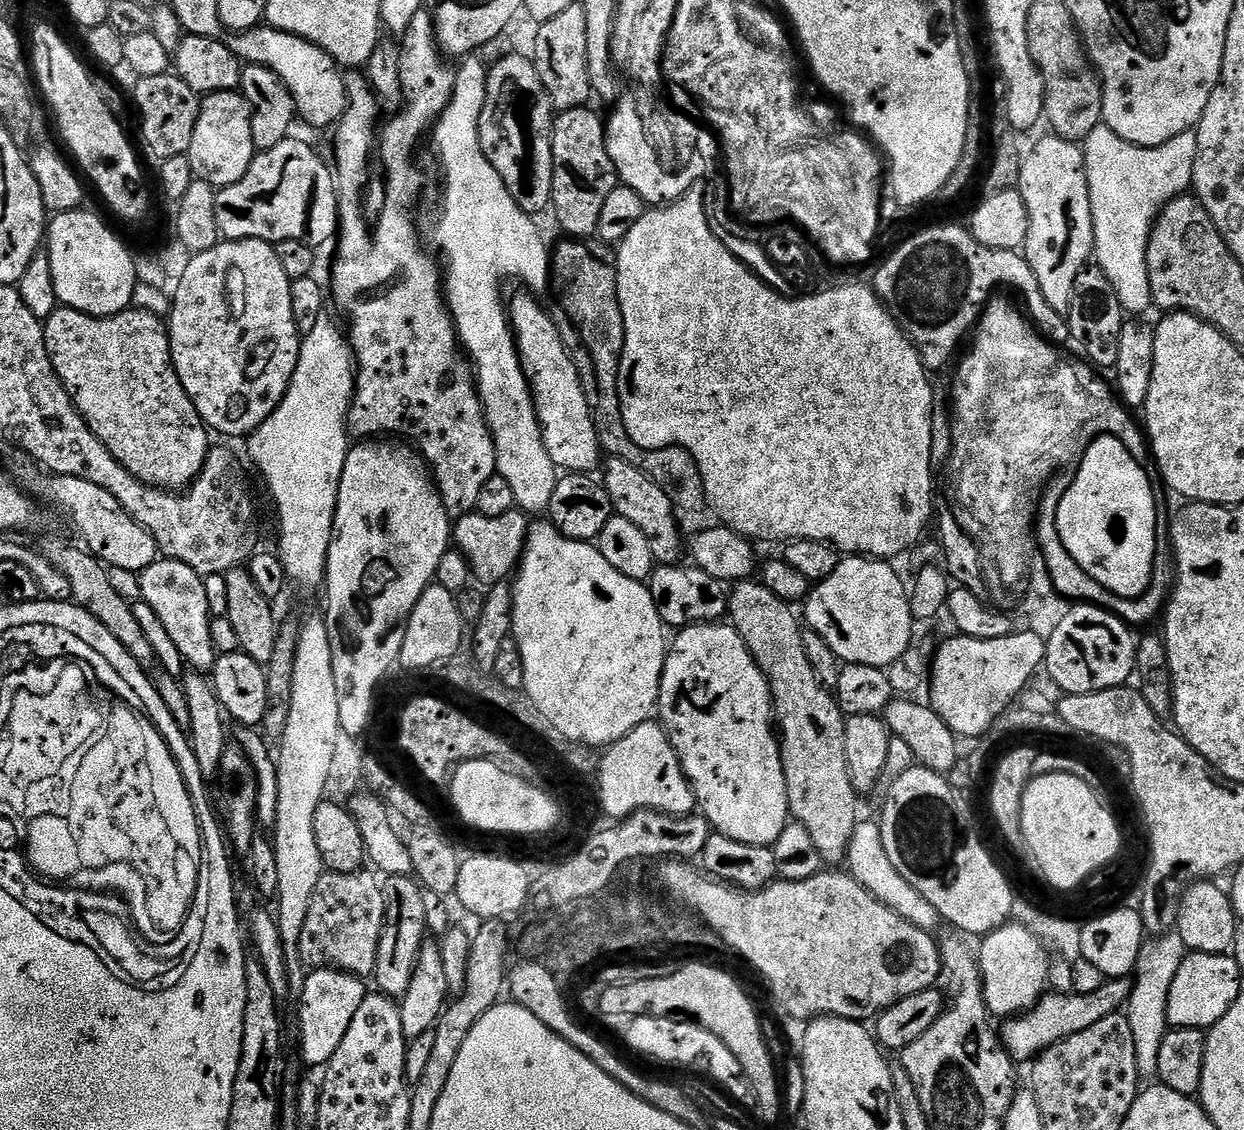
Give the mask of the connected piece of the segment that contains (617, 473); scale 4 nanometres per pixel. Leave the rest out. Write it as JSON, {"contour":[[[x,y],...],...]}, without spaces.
{"contour":[[[609,459],[603,465],[603,472],[602,483],[610,494],[613,513],[626,518],[626,522],[634,522],[634,526],[638,526],[638,530],[646,534],[657,565],[679,565],[681,563],[680,524],[676,521],[678,509],[666,494],[666,490],[662,490],[662,486],[658,486],[658,482],[651,480],[645,472],[638,470],[638,466],[625,460]]]}

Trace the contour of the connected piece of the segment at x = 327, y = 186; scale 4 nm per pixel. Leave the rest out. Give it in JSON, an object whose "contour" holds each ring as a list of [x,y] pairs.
{"contour":[[[289,138],[278,142],[265,152],[257,152],[250,170],[234,186],[226,186],[216,193],[216,213],[221,237],[225,241],[262,239],[272,245],[287,240],[321,246],[337,239],[340,222],[340,194],[333,169],[304,140]]]}

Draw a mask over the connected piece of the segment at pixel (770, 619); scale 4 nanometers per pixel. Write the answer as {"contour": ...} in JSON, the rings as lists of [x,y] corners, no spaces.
{"contour":[[[751,578],[731,587],[728,609],[732,626],[746,642],[771,686],[780,757],[786,774],[789,815],[806,826],[823,863],[843,865],[860,818],[860,796],[850,781],[846,763],[845,714],[835,695],[821,684],[810,666],[802,624],[790,604],[778,598],[763,582]]]}

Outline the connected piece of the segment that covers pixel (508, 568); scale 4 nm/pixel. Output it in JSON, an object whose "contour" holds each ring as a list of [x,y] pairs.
{"contour":[[[519,510],[507,512],[498,518],[486,518],[478,511],[467,512],[455,521],[454,544],[467,557],[471,575],[475,579],[477,576],[481,585],[503,584],[517,571],[528,542],[529,527],[529,513]]]}

